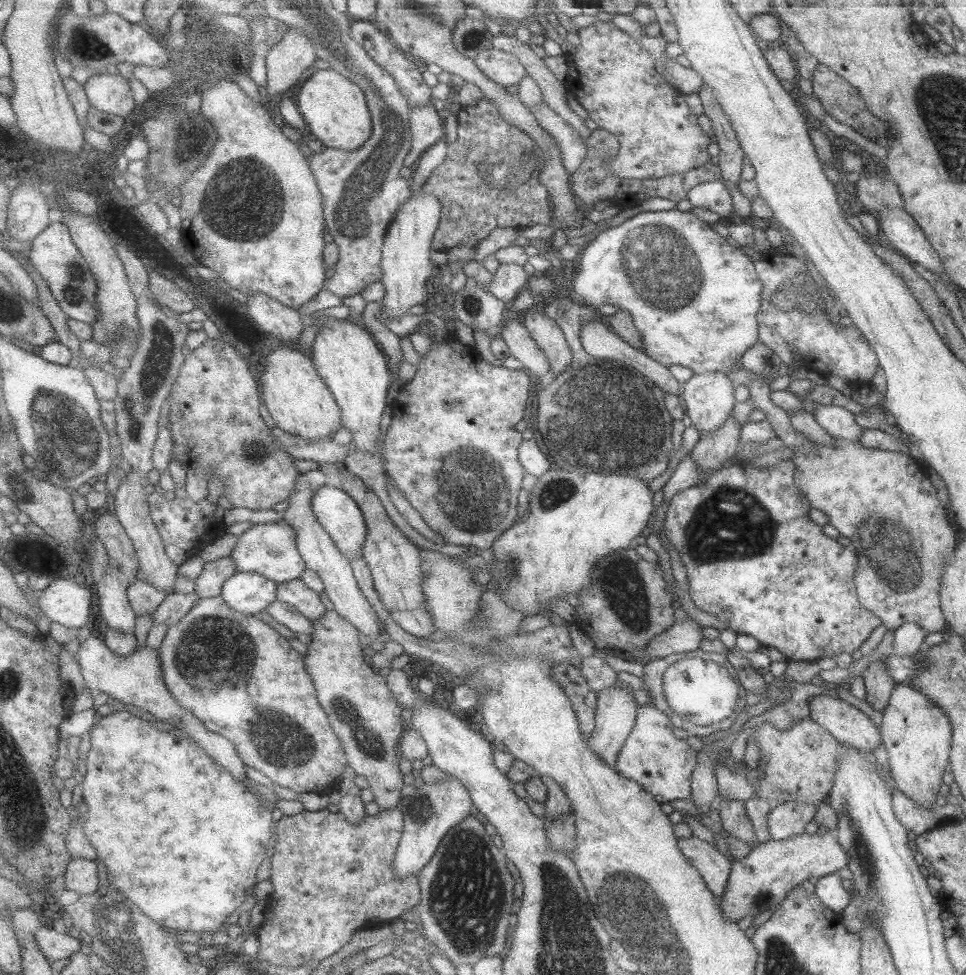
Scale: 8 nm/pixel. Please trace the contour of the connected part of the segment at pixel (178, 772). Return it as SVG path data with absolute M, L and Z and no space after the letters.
M129 711L111 713L102 719L90 730L90 751L86 758L86 775L81 779L84 788L84 831L90 843L97 851L98 860L106 867L108 882L113 887L131 899L141 910L156 920L161 926L177 932L216 932L221 924L227 922L231 914L237 912L245 904L257 882L259 866L267 858L267 848L274 845L275 825L271 819L272 808L264 803L258 794L242 780L237 780L222 764L213 760L199 744L189 740L187 736L177 732L159 730L152 722L146 722L132 715Z

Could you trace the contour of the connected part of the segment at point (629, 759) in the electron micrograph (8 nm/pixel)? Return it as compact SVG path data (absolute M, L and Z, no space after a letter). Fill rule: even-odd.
M647 704L638 708L631 734L624 741L624 747L620 749L620 753L616 759L615 769L621 776L633 780L648 792L653 800L658 803L670 800L689 800L690 801L690 778L692 770L696 765L697 752L687 745L686 740L675 738L673 735L673 726L670 725L669 718L664 712L657 710L654 706Z

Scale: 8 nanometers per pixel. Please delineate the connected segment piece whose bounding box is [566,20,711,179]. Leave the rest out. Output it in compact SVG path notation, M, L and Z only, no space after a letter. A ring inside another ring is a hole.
M611 20L595 21L578 29L577 33L580 42L575 46L575 53L566 53L569 63L566 85L597 129L609 132L617 139L619 150L605 168L607 175L623 179L655 179L709 163L707 146L711 138L698 126L697 115L691 113L683 93L655 72L650 52L642 49L633 37L621 31Z

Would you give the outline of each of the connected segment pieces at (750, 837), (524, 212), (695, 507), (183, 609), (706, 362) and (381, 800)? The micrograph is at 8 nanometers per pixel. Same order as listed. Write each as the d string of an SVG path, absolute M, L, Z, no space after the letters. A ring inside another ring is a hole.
M718 798L714 807L718 810L720 822L725 832L730 836L745 842L750 847L757 844L756 834L752 822L747 818L743 801Z
M487 98L481 100L475 105L464 105L458 112L458 137L456 140L449 144L449 155L447 161L437 168L437 171L433 173L433 176L427 180L427 183L424 185L423 193L429 193L429 195L435 195L439 201L441 201L441 205L443 205L442 211L442 219L440 222L440 227L437 229L432 248L435 250L449 250L450 248L455 248L456 246L479 246L479 242L481 240L485 240L495 228L507 228L510 226L513 229L522 229L527 226L535 226L535 224L548 224L553 225L556 222L554 216L554 206L552 204L551 194L549 193L549 189L541 184L539 176L541 176L541 172L546 169L547 159L545 159L545 153L543 153L543 149L541 149L540 145L537 145L537 141L533 140L533 138L529 137L529 134L525 133L523 129L519 129L513 126L509 126L505 120L503 120L503 115L501 111L498 110L496 104ZM455 204L459 204L459 206L463 206L463 216L461 218L453 218L451 216L451 210L455 208Z
M743 458L733 465L722 466L711 474L703 484L699 483L693 487L678 490L677 494L672 496L664 518L664 532L666 538L678 552L685 567L688 591L696 608L719 618L723 609L729 609L729 613L731 613L729 629L731 631L751 636L764 647L777 649L787 661L808 660L809 663L812 663L819 658L833 658L840 653L850 654L858 650L871 632L881 624L881 621L869 610L862 608L857 600L854 570L858 565L858 556L852 547L844 547L837 543L835 539L823 534L821 526L809 520L810 505L805 495L794 485L792 477L794 470L794 464L789 459L779 461L776 465L765 467L765 469L753 468Z
M196 591L189 594L174 592L167 595L165 602L163 602L152 615L154 618L153 625L163 623L169 625L169 627L175 626L175 624L179 623L193 610L193 606L195 606L199 600L201 600L201 598Z
M672 209L659 210L659 212L639 212L617 226L604 229L593 239L585 240L580 250L580 257L579 272L572 275L571 284L566 284L568 285L567 291L571 294L573 301L580 301L584 306L594 309L602 304L610 304L627 311L632 318L634 327L640 334L642 351L663 366L679 364L685 368L690 368L694 374L719 371L727 375L730 370L738 368L742 353L758 341L758 322L755 320L755 316L757 316L760 307L762 284L756 276L753 262L741 249L730 246L727 243L727 238L721 237L709 227L709 224L701 221L689 211L681 212L681 210Z
M333 610L321 616L321 620L315 620L313 627L304 661L316 682L321 706L328 712L333 730L344 745L350 766L357 774L367 777L369 789L381 809L395 808L401 800L401 788L405 786L397 756L397 746L408 730L403 722L402 703L389 689L388 678L377 673L363 652L361 632L355 624Z

